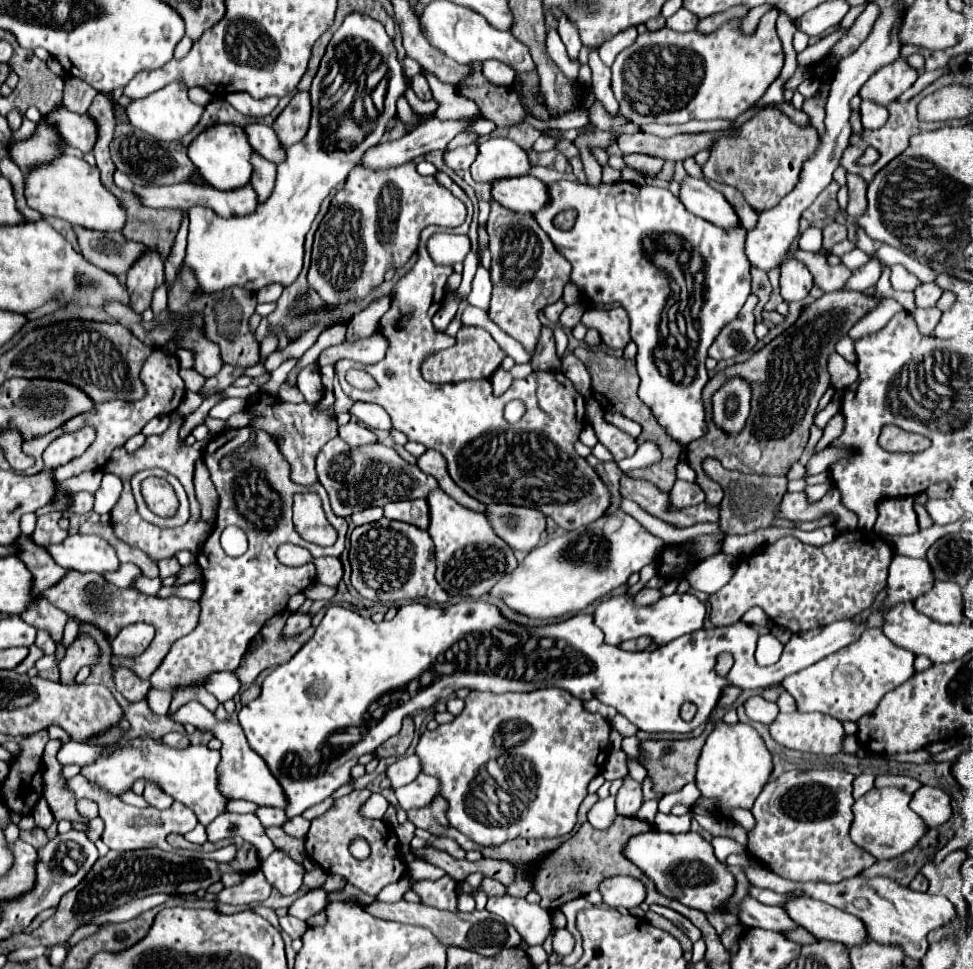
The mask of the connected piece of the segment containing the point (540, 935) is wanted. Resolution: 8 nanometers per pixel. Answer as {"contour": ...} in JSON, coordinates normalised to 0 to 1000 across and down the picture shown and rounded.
{"contour":[[[505,925],[501,939],[523,951],[544,976],[556,976],[566,964],[566,945],[554,933],[544,933],[540,927]]]}

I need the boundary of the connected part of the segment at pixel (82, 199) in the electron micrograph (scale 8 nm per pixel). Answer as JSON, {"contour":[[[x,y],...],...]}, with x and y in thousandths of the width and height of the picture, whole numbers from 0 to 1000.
{"contour":[[[63,161],[48,171],[40,171],[38,175],[32,175],[26,182],[26,202],[28,202],[28,211],[34,217],[40,217],[46,223],[69,227],[85,235],[116,239],[116,237],[126,237],[128,233],[128,225],[131,225],[128,215],[124,215],[120,202],[116,202],[114,196],[106,192],[102,173],[91,171],[85,163]]]}

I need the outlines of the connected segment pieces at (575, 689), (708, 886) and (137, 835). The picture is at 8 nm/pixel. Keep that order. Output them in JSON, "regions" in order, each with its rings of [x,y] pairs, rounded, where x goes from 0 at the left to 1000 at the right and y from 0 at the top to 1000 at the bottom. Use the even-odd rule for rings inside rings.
{"regions":[[[[920,574],[914,584],[914,596],[910,605],[910,617],[901,630],[893,634],[891,640],[864,640],[852,646],[815,654],[806,667],[802,681],[788,688],[778,687],[776,683],[776,667],[778,667],[778,650],[772,644],[757,642],[745,648],[720,648],[712,654],[704,654],[694,658],[692,663],[677,667],[675,671],[663,673],[644,673],[634,667],[626,667],[620,660],[618,650],[609,642],[609,634],[593,634],[581,642],[556,646],[556,648],[540,648],[527,642],[521,642],[507,623],[501,621],[474,621],[468,625],[435,625],[435,623],[416,623],[410,627],[404,640],[394,640],[385,644],[381,638],[373,638],[365,630],[353,625],[338,625],[334,638],[326,646],[324,656],[291,687],[283,689],[268,708],[268,718],[246,733],[246,747],[256,762],[256,770],[274,786],[281,801],[291,811],[297,832],[295,842],[307,842],[318,832],[324,832],[338,824],[348,811],[359,809],[361,793],[373,778],[385,776],[390,768],[400,764],[412,753],[412,743],[427,733],[435,733],[445,729],[449,722],[459,722],[468,712],[503,712],[509,716],[515,714],[546,714],[554,710],[579,710],[597,722],[614,720],[620,727],[634,731],[646,745],[651,745],[661,755],[710,755],[718,747],[727,743],[731,733],[735,731],[743,708],[753,706],[764,712],[788,710],[801,706],[807,698],[825,691],[840,681],[873,667],[879,663],[889,648],[905,648],[910,630],[920,623],[940,621],[947,613],[951,613],[959,605],[961,596],[955,588],[955,580],[951,576],[934,576]],[[749,673],[755,681],[753,689],[745,700],[735,693],[737,677]],[[702,724],[716,727],[714,741],[710,745],[702,745],[698,741],[698,731]]],[[[671,857],[651,863],[642,873],[642,883],[673,910],[675,918],[681,925],[698,929],[700,933],[725,943],[749,941],[747,931],[755,918],[755,904],[749,900],[749,894],[745,890],[737,890],[731,871],[716,859],[690,861]]],[[[75,801],[69,805],[71,813],[77,817],[79,826],[81,824],[94,824],[96,828],[100,828],[102,832],[102,842],[108,848],[108,859],[106,859],[106,869],[114,875],[114,877],[122,877],[122,879],[131,879],[131,877],[143,877],[143,875],[168,875],[168,877],[176,877],[176,873],[172,871],[172,863],[174,861],[190,861],[194,857],[200,854],[202,844],[200,840],[184,830],[178,828],[172,836],[161,836],[157,832],[153,834],[139,834],[133,832],[128,828],[124,828],[122,824],[112,824],[112,819],[108,819],[108,815],[104,815],[104,811],[100,811],[98,807],[91,807],[87,801]]]]}

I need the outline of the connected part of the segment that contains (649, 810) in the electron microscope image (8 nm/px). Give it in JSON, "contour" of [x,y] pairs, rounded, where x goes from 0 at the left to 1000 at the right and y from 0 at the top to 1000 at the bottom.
{"contour":[[[678,824],[675,826],[667,826],[659,832],[657,835],[657,838],[655,840],[651,841],[651,843],[657,844],[658,846],[665,847],[669,851],[672,849],[672,844],[670,842],[674,841],[675,839],[675,832]]]}

